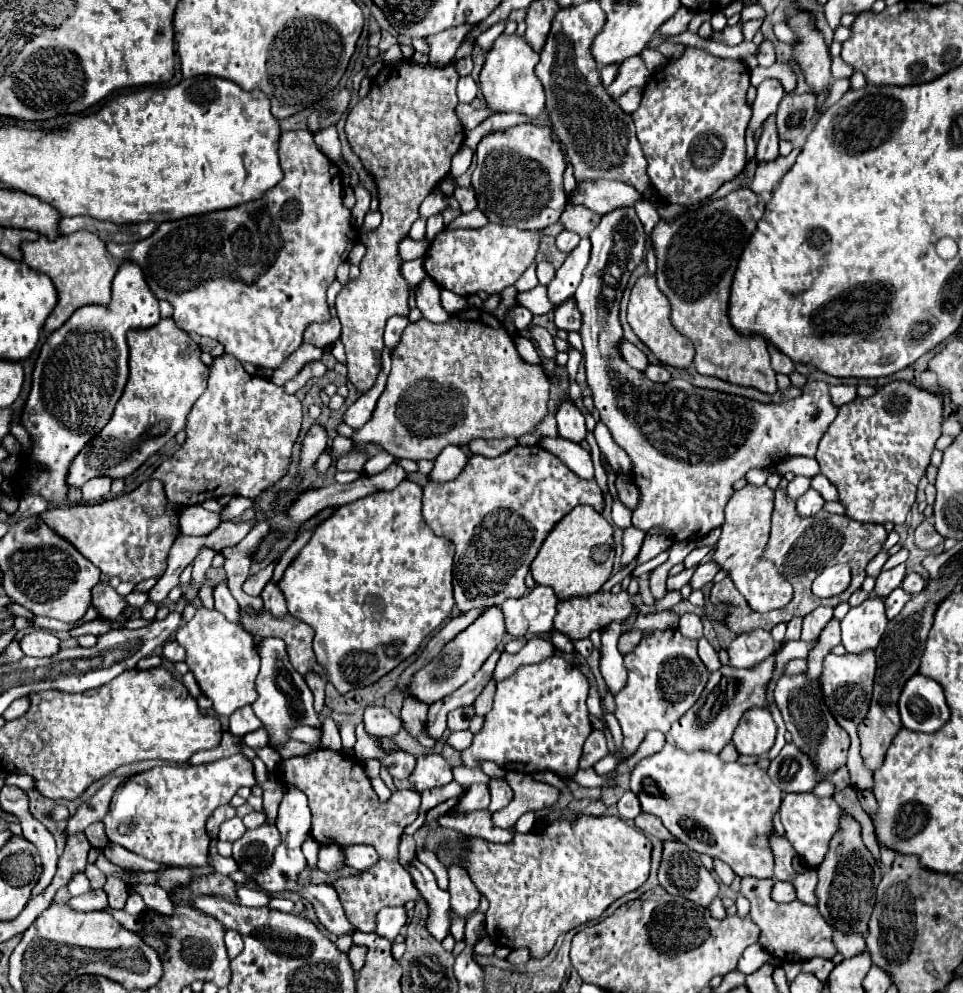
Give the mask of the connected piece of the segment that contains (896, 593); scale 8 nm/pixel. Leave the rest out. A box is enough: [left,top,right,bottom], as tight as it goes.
[886,589,910,619]

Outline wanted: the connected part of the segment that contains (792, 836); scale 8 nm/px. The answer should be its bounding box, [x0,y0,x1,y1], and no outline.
[780,793,840,867]

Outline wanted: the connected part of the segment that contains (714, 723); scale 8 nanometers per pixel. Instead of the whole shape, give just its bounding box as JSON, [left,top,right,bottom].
[666,655,774,753]

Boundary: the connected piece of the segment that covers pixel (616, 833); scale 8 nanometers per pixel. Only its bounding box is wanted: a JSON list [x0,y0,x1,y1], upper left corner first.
[460,815,652,957]

